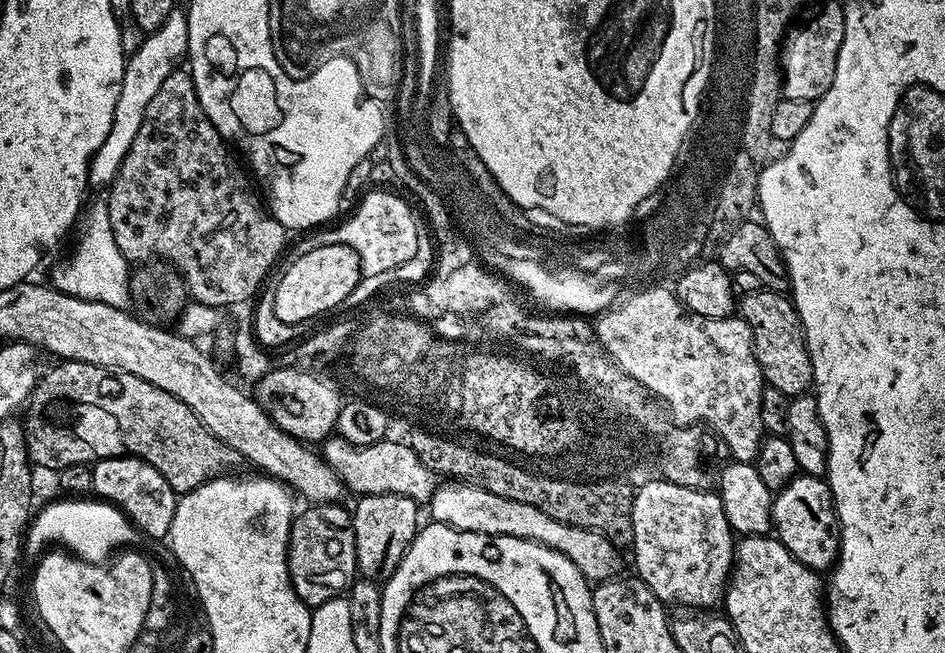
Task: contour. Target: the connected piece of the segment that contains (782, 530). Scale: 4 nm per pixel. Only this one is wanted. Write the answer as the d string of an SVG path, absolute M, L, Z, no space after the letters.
M803 474L793 477L783 489L775 493L772 523L775 535L786 546L786 550L790 550L794 559L813 572L827 573L840 557L840 523L827 479Z

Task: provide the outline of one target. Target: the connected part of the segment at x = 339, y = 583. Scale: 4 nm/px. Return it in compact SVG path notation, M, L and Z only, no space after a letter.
M340 502L313 503L292 521L288 539L290 582L298 598L311 609L347 593L358 576L352 513L342 505Z

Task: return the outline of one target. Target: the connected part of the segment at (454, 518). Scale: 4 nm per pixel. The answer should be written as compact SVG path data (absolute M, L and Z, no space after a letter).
M444 482L437 487L426 509L433 521L445 524L454 530L486 534L487 536L509 536L533 540L550 550L556 550L574 564L589 582L603 582L613 579L620 568L621 549L611 544L601 532L586 530L578 526L570 526L558 522L558 518L550 518L538 506L530 506L526 502L514 502L510 498L490 494L490 490L480 488L467 482Z

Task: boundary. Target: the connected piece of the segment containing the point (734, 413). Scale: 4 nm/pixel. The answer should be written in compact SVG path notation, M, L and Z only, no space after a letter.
M644 288L633 294L629 300L617 303L595 317L595 338L604 348L606 355L632 379L653 393L664 398L667 409L676 407L671 415L688 421L701 415L712 421L713 433L724 439L726 447L732 451L731 459L736 462L752 462L757 459L766 429L760 413L766 381L764 371L756 360L752 348L752 331L746 321L733 314L719 320L706 318L702 314L689 312L668 288Z

